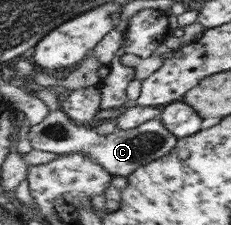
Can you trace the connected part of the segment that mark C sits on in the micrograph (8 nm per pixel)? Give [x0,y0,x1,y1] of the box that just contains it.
[27,109,179,176]

